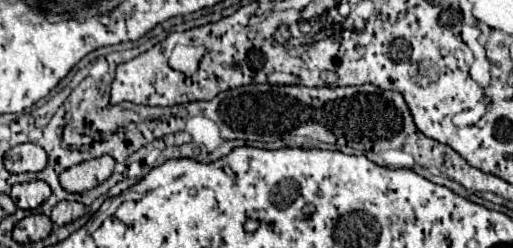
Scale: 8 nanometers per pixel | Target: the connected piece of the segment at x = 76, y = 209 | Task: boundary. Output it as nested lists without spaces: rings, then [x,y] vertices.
[[[59,201],[51,211],[51,221],[57,225],[71,223],[85,213],[85,205],[77,201]]]

